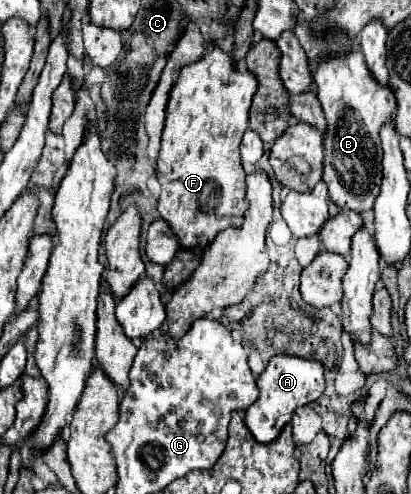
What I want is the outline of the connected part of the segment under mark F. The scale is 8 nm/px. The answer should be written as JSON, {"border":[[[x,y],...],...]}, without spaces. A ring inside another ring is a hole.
{"border":[[[215,46],[199,62],[181,68],[177,84],[169,94],[157,160],[157,180],[161,184],[159,212],[185,250],[205,248],[221,230],[243,224],[247,200],[241,160],[255,164],[263,156],[263,142],[255,132],[247,130],[255,90],[255,76],[249,70],[239,74],[231,56]]]}

